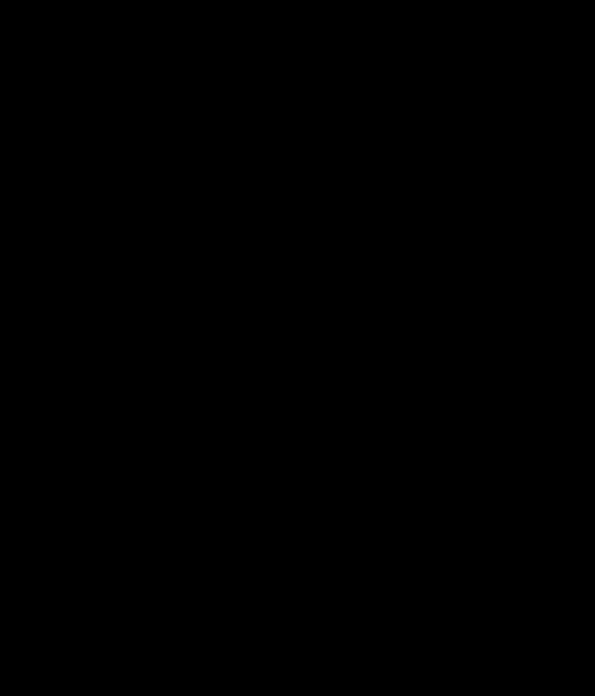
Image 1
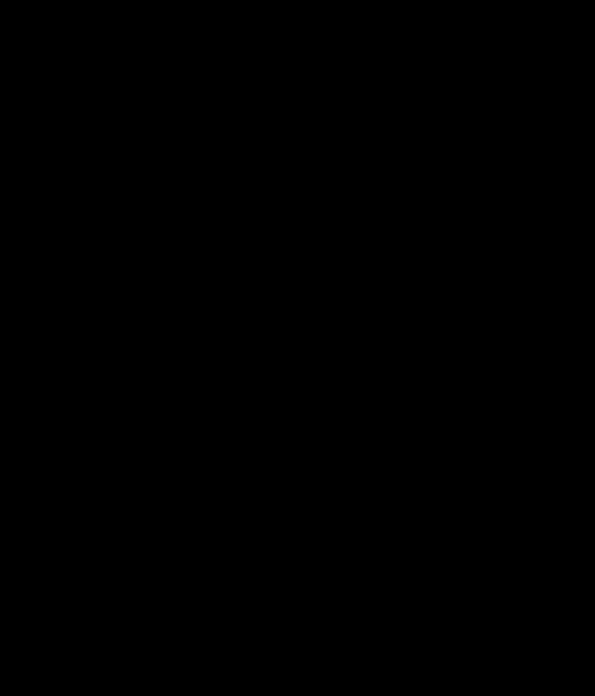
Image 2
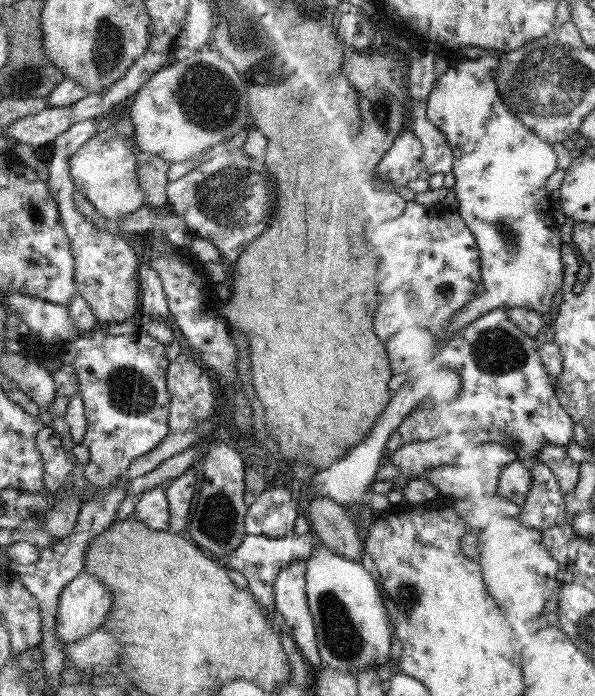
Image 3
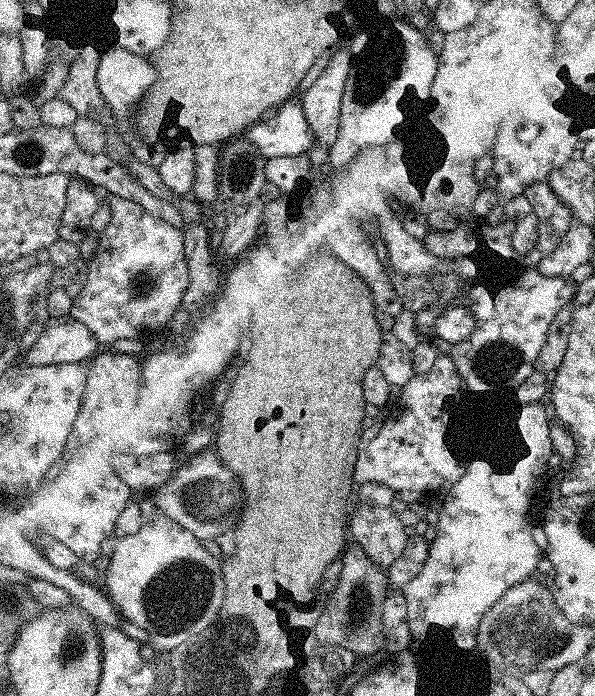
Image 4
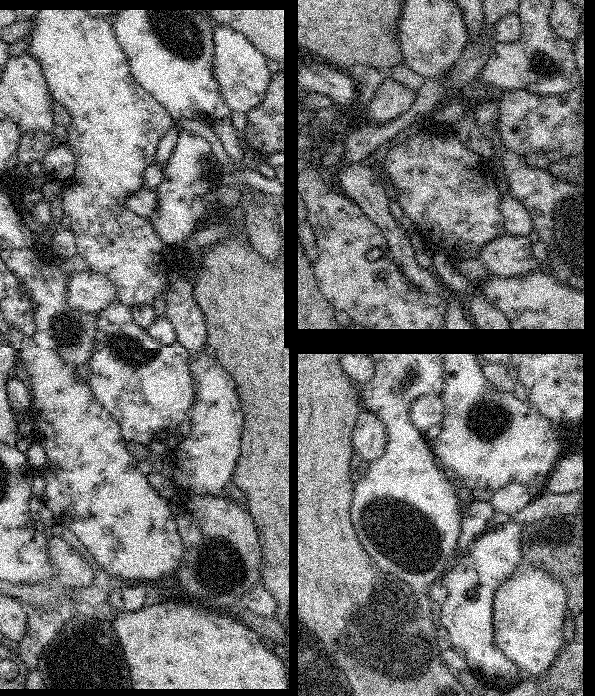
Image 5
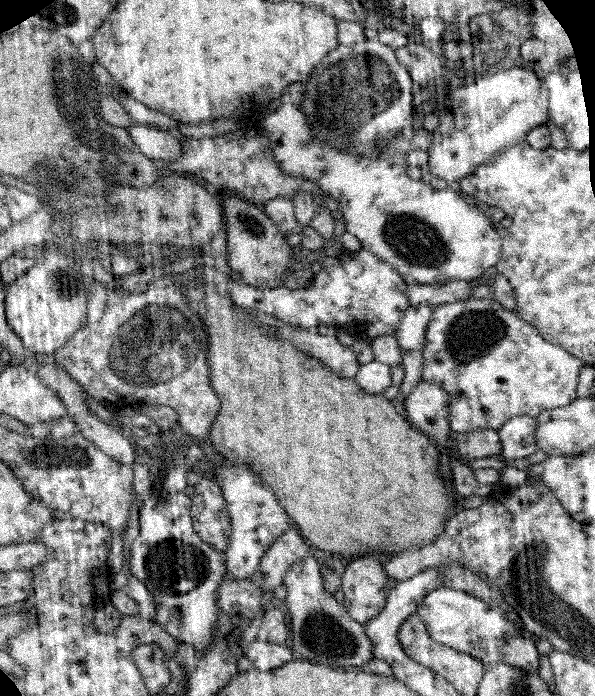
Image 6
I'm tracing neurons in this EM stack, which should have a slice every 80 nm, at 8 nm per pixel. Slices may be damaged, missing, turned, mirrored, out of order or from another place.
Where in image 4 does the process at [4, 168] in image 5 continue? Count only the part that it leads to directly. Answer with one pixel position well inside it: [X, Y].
[574, 183]

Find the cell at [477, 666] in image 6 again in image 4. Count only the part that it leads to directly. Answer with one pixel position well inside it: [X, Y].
[321, 104]

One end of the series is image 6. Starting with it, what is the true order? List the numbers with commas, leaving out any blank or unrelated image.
6, 3, 4, 5

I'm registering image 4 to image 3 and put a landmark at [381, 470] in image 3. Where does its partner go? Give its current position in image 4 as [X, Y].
[385, 243]

